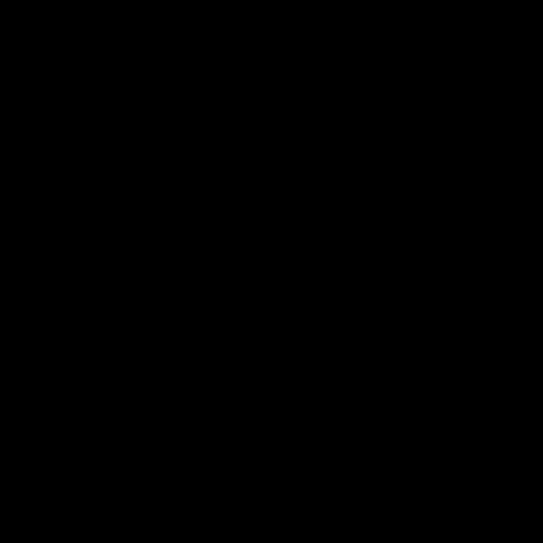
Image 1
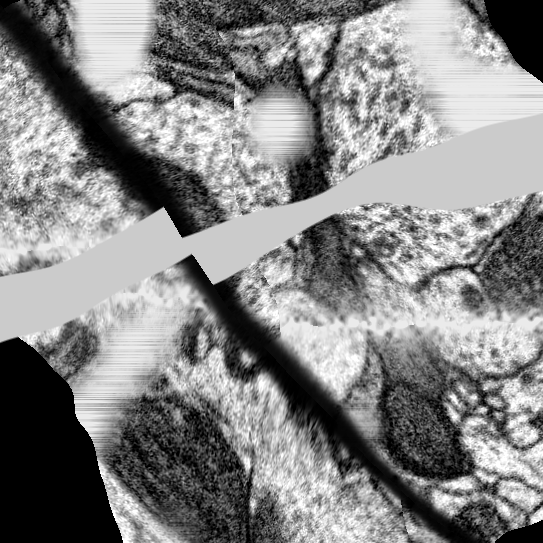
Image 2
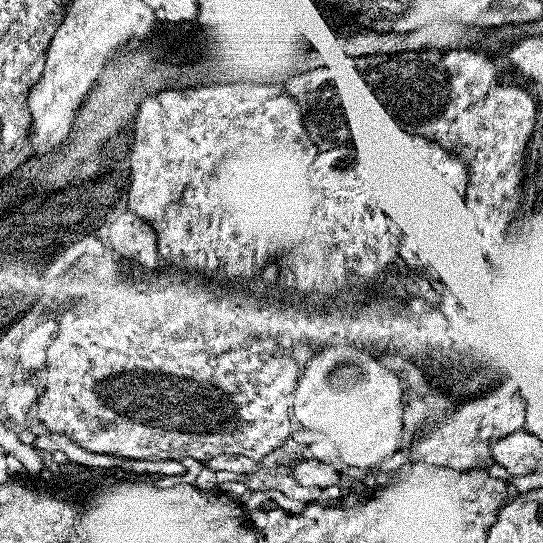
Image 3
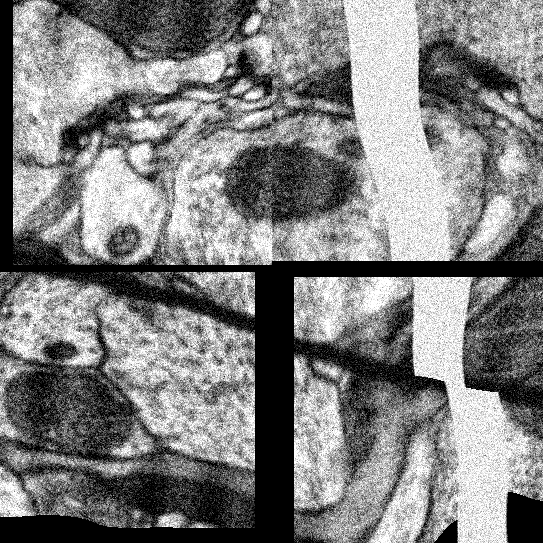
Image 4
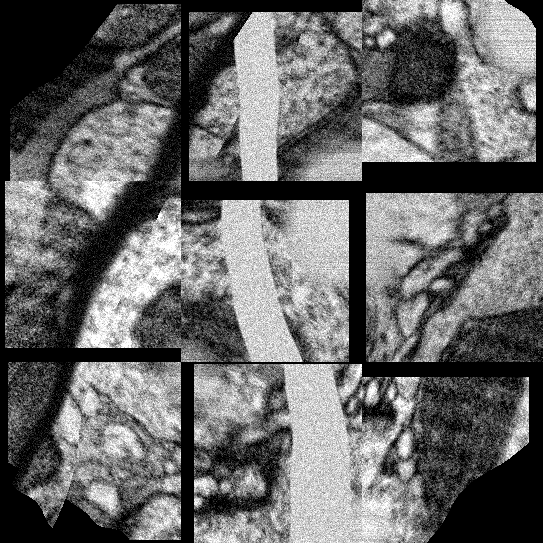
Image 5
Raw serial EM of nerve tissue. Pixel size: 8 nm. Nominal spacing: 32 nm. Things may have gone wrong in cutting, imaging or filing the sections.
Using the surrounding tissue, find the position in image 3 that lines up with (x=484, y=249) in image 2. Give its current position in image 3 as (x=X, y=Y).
(x=309, y=138)

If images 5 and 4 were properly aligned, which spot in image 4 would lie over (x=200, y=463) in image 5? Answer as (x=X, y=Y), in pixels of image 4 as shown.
(x=475, y=113)

